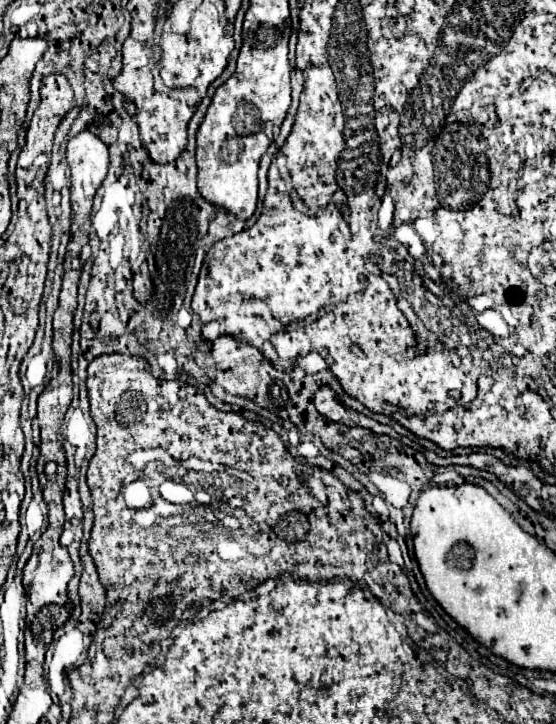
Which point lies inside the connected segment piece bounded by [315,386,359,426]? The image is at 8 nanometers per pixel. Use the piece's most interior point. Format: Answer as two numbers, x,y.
325,401

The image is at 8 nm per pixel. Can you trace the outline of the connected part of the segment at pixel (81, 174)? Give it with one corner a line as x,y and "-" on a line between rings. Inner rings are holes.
83,130
77,136
73,136
67,144
67,162
71,168
71,204
73,204
73,216
71,216
71,242
67,246
67,258
79,258
81,248
89,240
89,230
91,230
91,206
93,206
93,196
97,188
101,186
103,178
107,176
109,168
109,152
107,146
91,132

